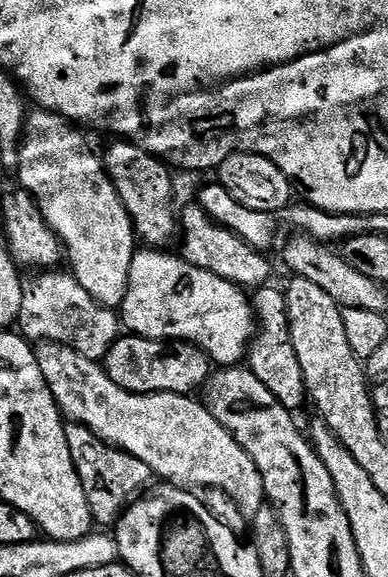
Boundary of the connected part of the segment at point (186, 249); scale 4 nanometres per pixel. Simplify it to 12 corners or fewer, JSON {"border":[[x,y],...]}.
{"border":[[197,203],[181,213],[181,256],[244,291],[271,261]]}

